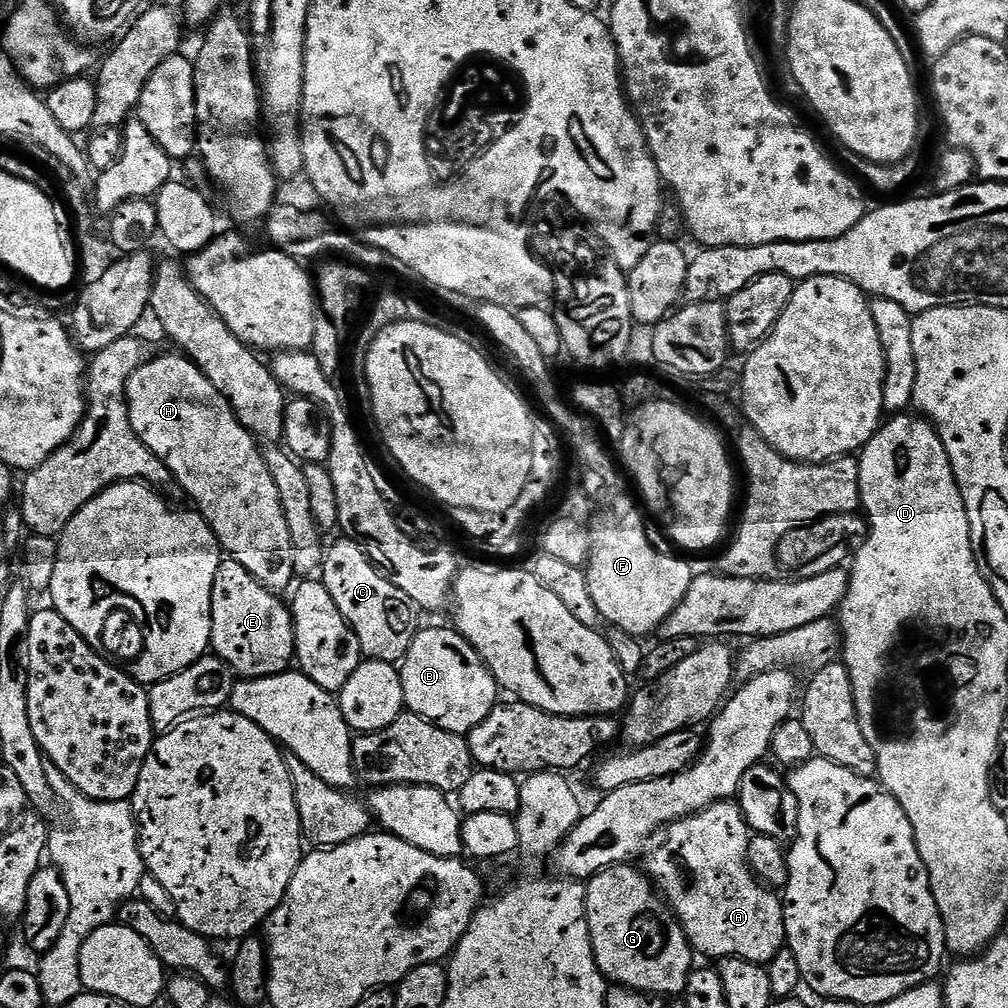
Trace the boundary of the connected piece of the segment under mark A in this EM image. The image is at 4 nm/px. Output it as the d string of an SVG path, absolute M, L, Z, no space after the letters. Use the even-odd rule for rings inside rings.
M732 802L714 803L698 814L669 824L663 836L664 841L647 853L646 875L654 882L665 905L680 923L693 953L749 960L752 964L767 966L786 944L784 905L773 889L752 875L752 869L748 866L750 829L739 807Z

